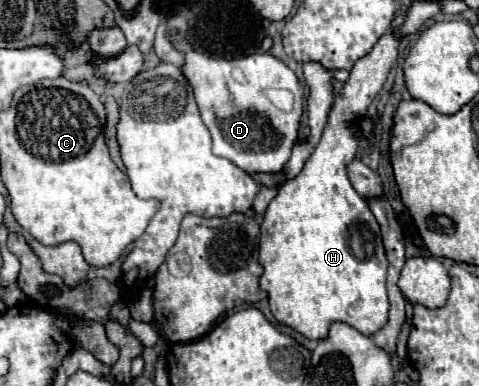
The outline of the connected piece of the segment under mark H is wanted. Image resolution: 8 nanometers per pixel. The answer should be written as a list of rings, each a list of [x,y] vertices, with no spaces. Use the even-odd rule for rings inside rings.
[[[385,34],[367,56],[355,62],[349,80],[343,84],[343,90],[339,92],[335,104],[331,106],[327,126],[323,130],[323,136],[315,152],[305,162],[299,176],[287,180],[279,188],[277,196],[271,200],[263,216],[259,262],[265,272],[259,284],[269,294],[269,306],[273,316],[281,324],[287,324],[297,332],[301,332],[305,338],[313,338],[313,340],[325,338],[331,322],[345,322],[349,326],[355,326],[365,336],[375,334],[379,328],[387,324],[387,310],[389,310],[387,288],[385,288],[387,256],[381,242],[381,230],[365,198],[359,196],[351,186],[345,166],[355,158],[357,142],[359,142],[359,120],[367,114],[371,100],[385,84],[389,68],[397,60],[399,42],[401,40],[395,38],[393,34]]]

